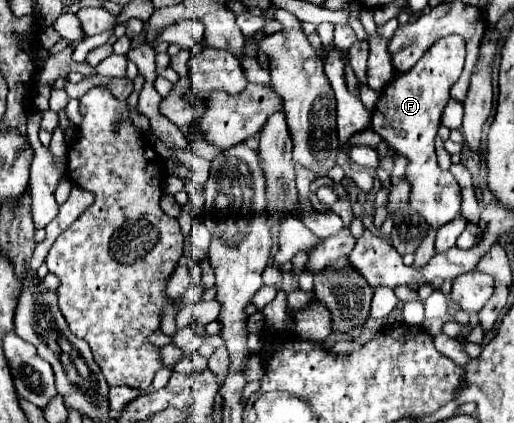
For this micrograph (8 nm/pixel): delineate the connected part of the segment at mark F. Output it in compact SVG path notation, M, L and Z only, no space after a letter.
M450 34L434 42L428 52L408 72L398 74L376 102L372 130L392 148L394 154L408 160L406 180L410 184L408 206L424 216L432 230L450 224L460 216L460 186L450 172L442 172L436 164L434 138L438 134L442 110L450 100L450 88L460 78L464 66L464 38Z

